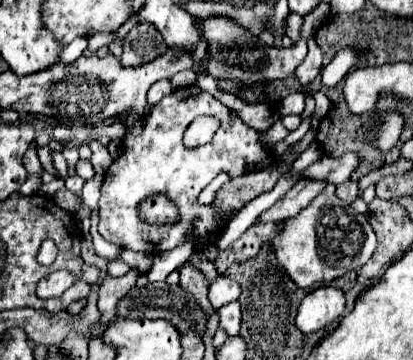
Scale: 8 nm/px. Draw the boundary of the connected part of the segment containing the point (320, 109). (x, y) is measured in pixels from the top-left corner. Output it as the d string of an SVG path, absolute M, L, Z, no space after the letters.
M315 93L313 97L315 97L315 111L313 111L315 115L313 115L311 119L313 119L313 123L317 123L317 121L319 121L327 111L329 111L331 101L325 97L325 93Z

